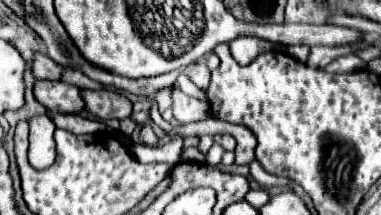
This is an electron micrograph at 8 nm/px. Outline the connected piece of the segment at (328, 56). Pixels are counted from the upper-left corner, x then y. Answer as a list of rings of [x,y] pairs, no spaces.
[[[346,45],[346,47],[310,47],[310,55],[306,59],[306,65],[316,69],[316,67],[326,67],[334,57],[338,55],[346,55],[346,53],[352,53],[354,49],[358,49],[360,45]]]

